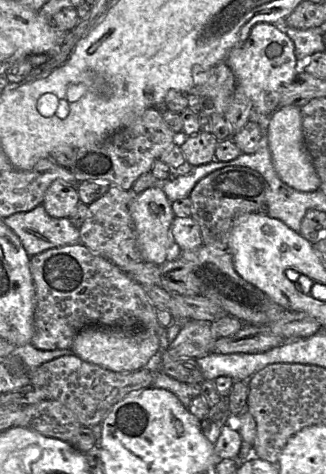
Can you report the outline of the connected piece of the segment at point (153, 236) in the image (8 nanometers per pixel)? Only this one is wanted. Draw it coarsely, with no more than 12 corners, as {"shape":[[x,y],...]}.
{"shape":[[161,187],[132,196],[130,213],[144,262],[180,256],[175,215]]}

